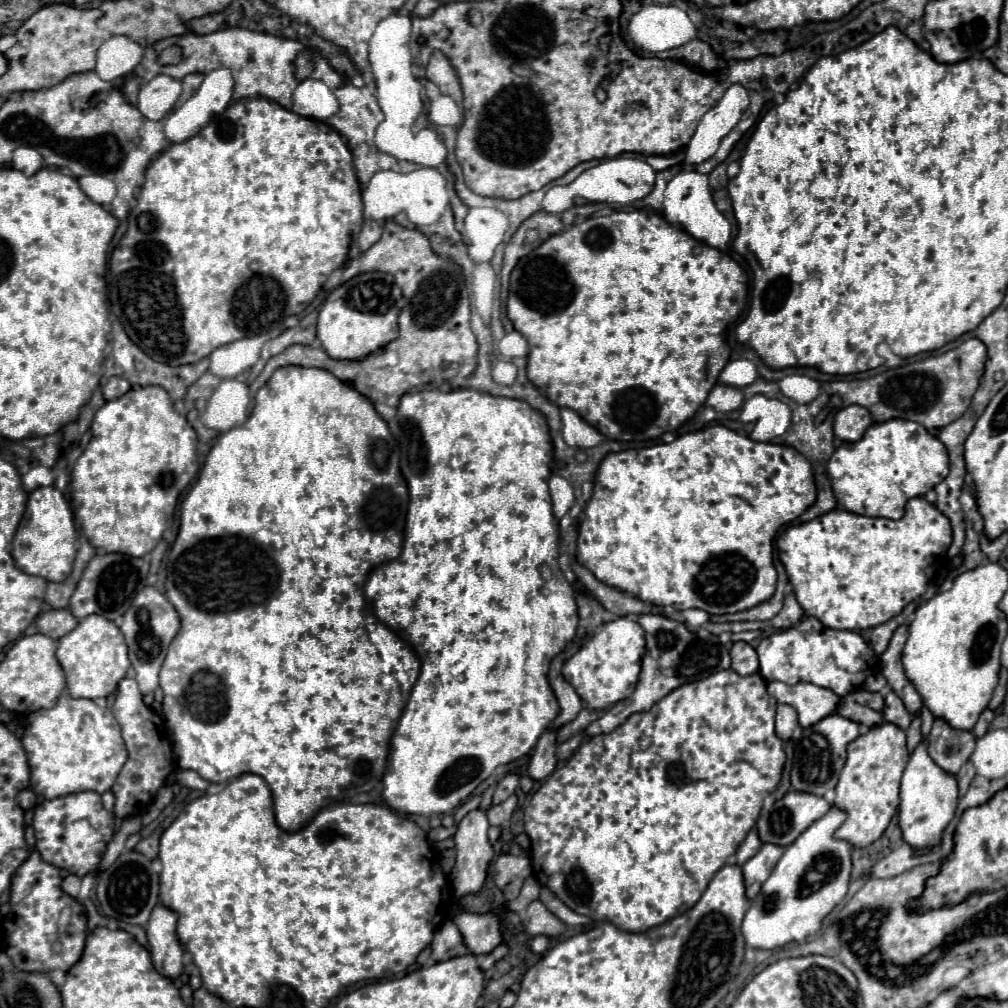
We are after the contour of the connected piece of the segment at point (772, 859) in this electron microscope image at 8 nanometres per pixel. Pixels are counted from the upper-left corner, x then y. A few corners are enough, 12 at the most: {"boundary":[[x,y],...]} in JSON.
{"boundary":[[764,843],[742,865],[746,895],[754,899],[784,847]]}

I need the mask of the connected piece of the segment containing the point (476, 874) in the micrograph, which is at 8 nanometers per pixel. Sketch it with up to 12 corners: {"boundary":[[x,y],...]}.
{"boundary":[[482,809],[456,827],[456,897],[480,891],[494,855]]}

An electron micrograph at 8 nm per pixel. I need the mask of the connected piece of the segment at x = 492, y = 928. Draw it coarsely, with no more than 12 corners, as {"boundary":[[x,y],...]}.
{"boundary":[[500,913],[452,917],[468,949],[490,953],[502,943]]}

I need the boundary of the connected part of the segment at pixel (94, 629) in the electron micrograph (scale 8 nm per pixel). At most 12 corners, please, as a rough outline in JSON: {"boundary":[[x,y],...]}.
{"boundary":[[88,615],[56,657],[72,697],[114,693],[130,667],[122,631]]}

